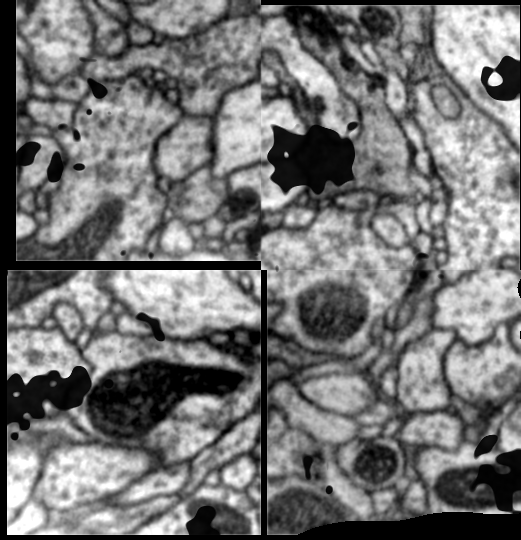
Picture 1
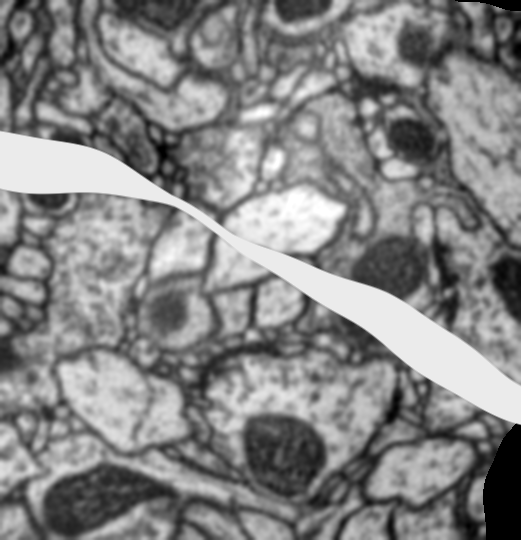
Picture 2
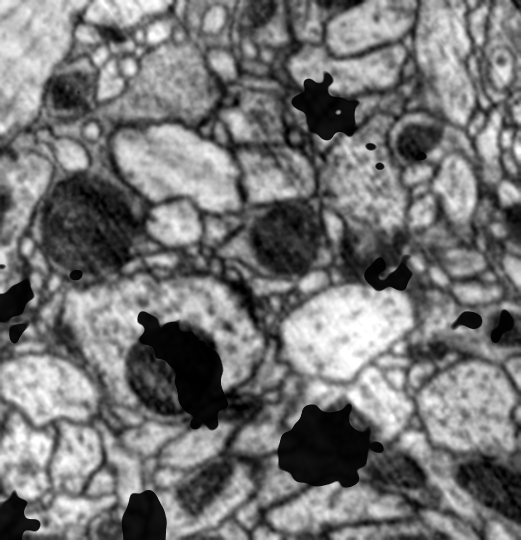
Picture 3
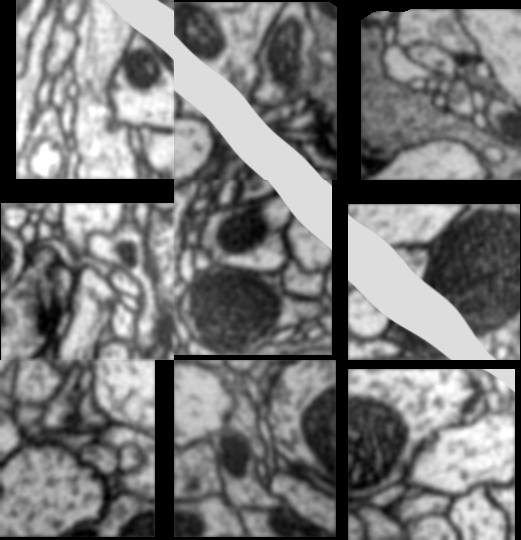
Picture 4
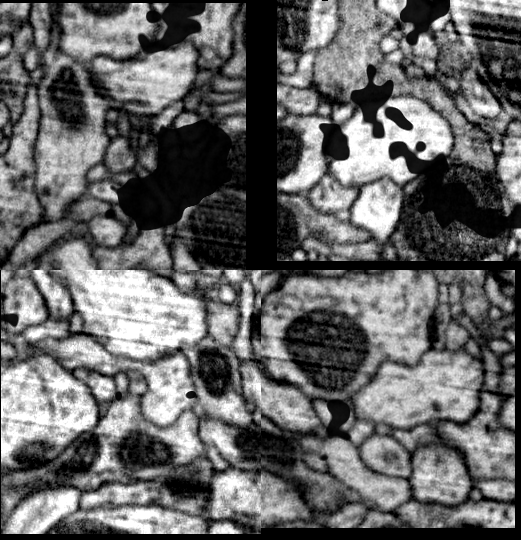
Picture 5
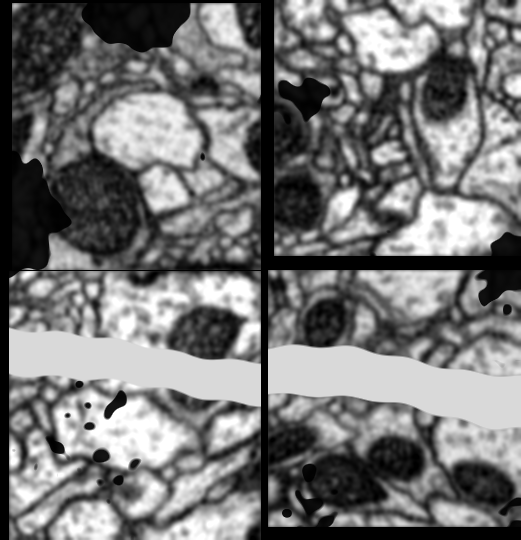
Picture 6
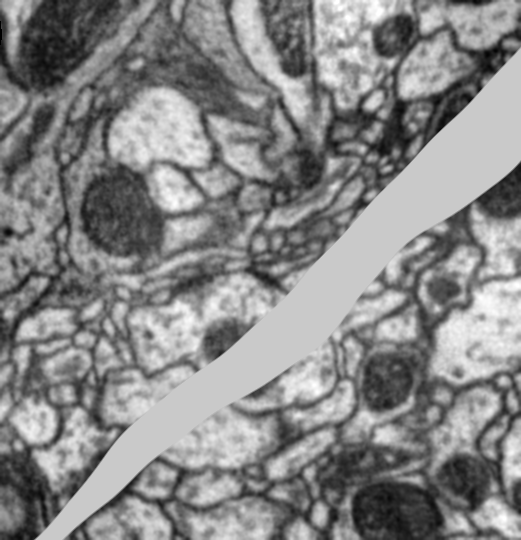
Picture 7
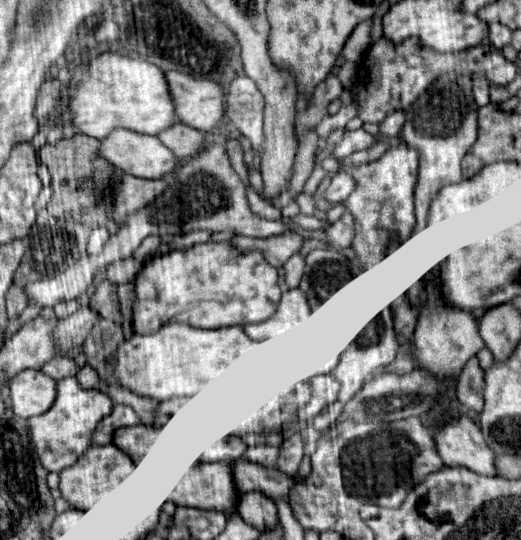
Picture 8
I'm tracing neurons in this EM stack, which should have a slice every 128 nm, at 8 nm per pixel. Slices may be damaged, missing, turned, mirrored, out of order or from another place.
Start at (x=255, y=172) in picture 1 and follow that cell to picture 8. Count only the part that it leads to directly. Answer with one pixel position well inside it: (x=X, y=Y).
(x=183, y=142)

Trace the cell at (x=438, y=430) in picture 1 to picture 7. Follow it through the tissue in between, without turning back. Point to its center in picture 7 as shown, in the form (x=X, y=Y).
(x=204, y=491)

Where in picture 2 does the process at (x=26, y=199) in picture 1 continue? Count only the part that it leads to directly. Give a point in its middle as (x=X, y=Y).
(x=11, y=308)

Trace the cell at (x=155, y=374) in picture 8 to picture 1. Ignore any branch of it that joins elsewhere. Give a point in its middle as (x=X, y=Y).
(x=495, y=294)

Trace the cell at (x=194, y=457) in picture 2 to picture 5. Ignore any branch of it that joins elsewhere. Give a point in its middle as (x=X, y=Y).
(x=222, y=320)

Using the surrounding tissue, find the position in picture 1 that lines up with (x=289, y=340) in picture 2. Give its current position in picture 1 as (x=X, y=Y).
(x=304, y=212)

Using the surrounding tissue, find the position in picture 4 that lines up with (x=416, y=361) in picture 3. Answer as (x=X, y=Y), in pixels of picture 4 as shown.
(x=108, y=437)

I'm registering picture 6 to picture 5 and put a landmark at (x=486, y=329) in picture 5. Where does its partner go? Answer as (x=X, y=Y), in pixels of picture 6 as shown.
(x=38, y=321)

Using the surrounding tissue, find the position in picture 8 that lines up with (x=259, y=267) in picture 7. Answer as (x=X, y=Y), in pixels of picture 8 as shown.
(x=242, y=229)

